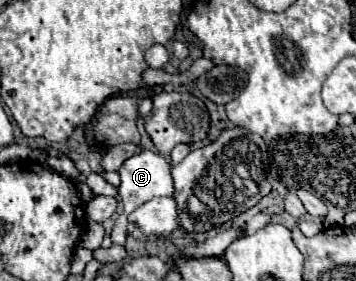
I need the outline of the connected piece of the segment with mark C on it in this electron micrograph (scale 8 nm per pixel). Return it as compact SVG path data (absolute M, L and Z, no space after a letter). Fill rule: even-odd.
M143 149L141 153L131 155L121 165L119 175L119 195L125 207L125 215L133 213L139 205L153 197L173 197L169 161L159 153Z

